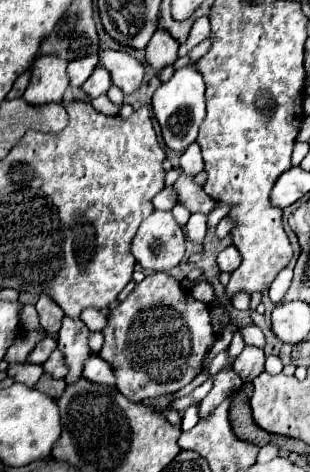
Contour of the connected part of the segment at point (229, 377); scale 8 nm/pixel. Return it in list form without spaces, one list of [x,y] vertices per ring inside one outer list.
[[[222,369],[214,381],[212,391],[200,401],[200,417],[204,417],[208,411],[212,411],[212,407],[216,407],[216,403],[220,403],[224,397],[238,391],[240,385],[242,385],[242,379],[232,369]]]

